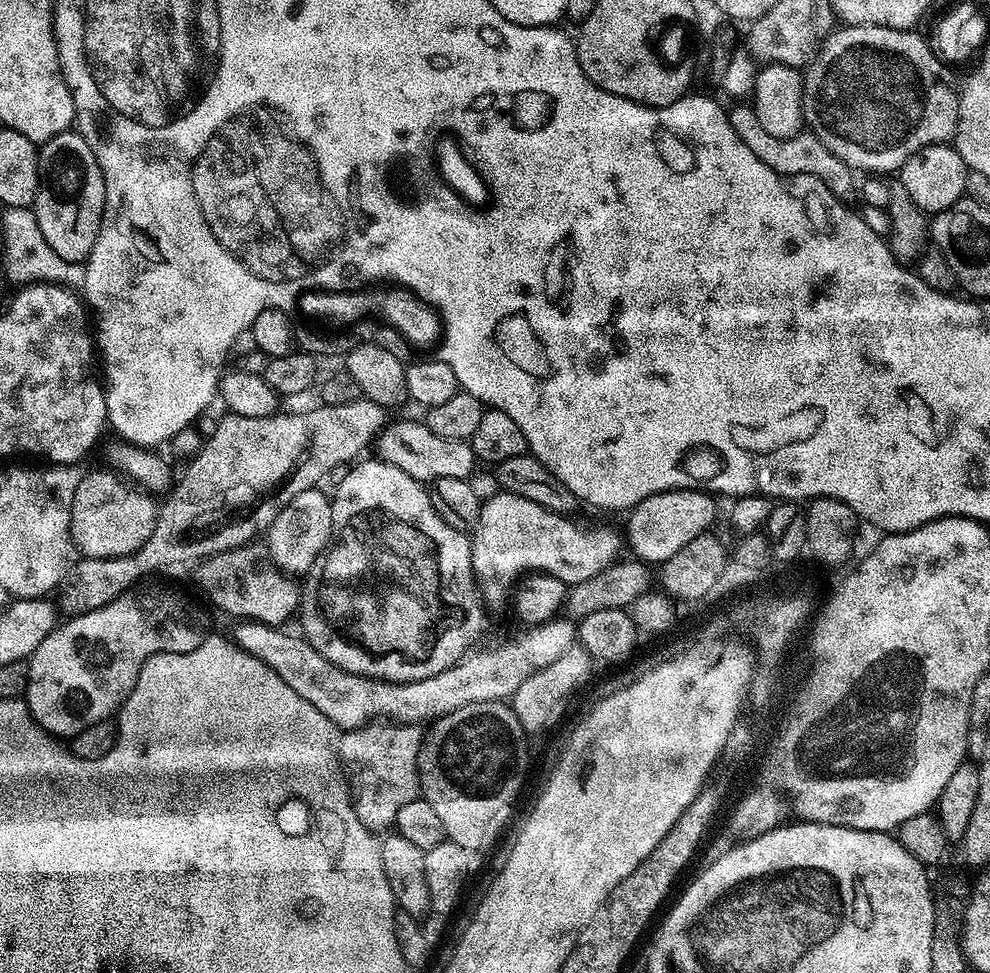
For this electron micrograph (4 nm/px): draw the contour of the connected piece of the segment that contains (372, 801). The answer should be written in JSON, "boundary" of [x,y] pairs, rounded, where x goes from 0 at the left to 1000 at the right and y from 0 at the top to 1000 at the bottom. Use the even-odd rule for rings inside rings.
{"boundary":[[[377,742],[364,748],[353,748],[342,757],[341,772],[344,786],[354,799],[360,836],[364,844],[375,855],[381,857],[395,852],[402,839],[402,832],[425,817],[424,813],[424,770],[428,767],[429,753],[423,752],[419,744],[401,742]]]}

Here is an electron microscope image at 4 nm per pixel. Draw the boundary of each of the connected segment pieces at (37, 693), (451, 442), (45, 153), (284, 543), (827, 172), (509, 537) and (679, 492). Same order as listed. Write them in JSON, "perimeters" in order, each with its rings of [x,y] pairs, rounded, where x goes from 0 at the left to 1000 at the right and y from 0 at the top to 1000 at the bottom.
{"perimeters":[[[[141,607],[124,608],[116,621],[108,621],[94,629],[87,629],[84,633],[73,633],[66,641],[65,638],[58,640],[56,647],[42,656],[39,664],[32,669],[27,679],[28,733],[52,756],[72,758],[87,750],[87,746],[95,746],[95,742],[113,740],[120,733],[131,709],[135,709],[135,701],[139,701],[139,693],[153,674],[180,670],[184,664],[197,664],[208,656],[208,649],[202,642],[201,635],[180,609]]],[[[406,432],[402,436],[389,439],[382,450],[384,456],[383,472],[402,479],[414,491],[425,495],[439,495],[442,491],[474,492],[477,484],[483,480],[483,474],[473,452],[444,450],[432,441],[428,434]]],[[[64,136],[39,149],[38,175],[40,194],[36,197],[34,217],[42,245],[67,269],[88,268],[103,232],[107,208],[107,191],[95,154],[87,150],[87,142],[83,142],[80,136]]],[[[317,501],[301,508],[271,542],[269,562],[279,579],[292,590],[314,589],[334,556],[335,515],[330,505],[323,505],[322,501]]],[[[759,106],[744,107],[747,107],[744,111],[734,112],[737,129],[741,129],[741,138],[745,138],[745,142],[754,146],[755,152],[770,166],[774,166],[778,175],[791,181],[821,181],[849,203],[857,203],[857,200],[863,197],[863,189],[861,193],[862,174],[858,173],[855,166],[851,166],[846,158],[834,154],[834,150],[830,150],[830,146],[825,140],[820,139],[819,135],[810,135],[802,142],[782,142],[782,138],[770,134],[770,125],[766,125],[766,117]]],[[[502,505],[502,510],[497,510],[488,515],[485,520],[485,540],[480,543],[476,548],[475,554],[477,557],[477,572],[478,572],[478,584],[481,587],[482,593],[486,597],[489,596],[514,596],[514,598],[520,597],[522,593],[526,590],[532,590],[534,588],[551,588],[556,590],[560,594],[564,594],[568,597],[571,602],[577,602],[583,600],[584,598],[592,598],[592,594],[600,594],[600,590],[604,590],[612,586],[613,584],[618,583],[619,580],[623,579],[627,575],[628,569],[626,569],[626,551],[618,543],[613,543],[610,539],[602,539],[599,543],[585,543],[581,539],[580,533],[575,532],[573,529],[566,529],[560,527],[555,523],[549,523],[547,520],[540,516],[535,516],[532,512],[525,512],[521,508]]],[[[683,502],[680,506],[666,506],[653,512],[633,527],[637,570],[659,582],[681,573],[689,561],[718,544],[715,542],[723,534],[723,514],[722,509],[704,506],[701,502]]]]}

